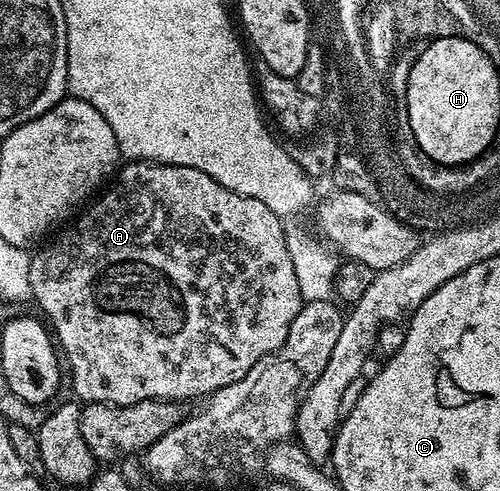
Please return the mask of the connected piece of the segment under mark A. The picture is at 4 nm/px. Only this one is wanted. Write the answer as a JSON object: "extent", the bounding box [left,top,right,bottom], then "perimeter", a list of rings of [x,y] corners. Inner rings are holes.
{"extent":[30,161,302,405],"perimeter":[[[147,161],[125,162],[119,168],[114,182],[96,201],[65,235],[57,234],[49,247],[41,246],[32,255],[30,265],[32,299],[44,310],[43,318],[54,332],[55,342],[66,360],[67,370],[68,367],[72,370],[72,387],[76,390],[75,398],[81,404],[134,405],[147,399],[185,401],[184,399],[192,399],[195,395],[207,397],[226,385],[242,381],[242,377],[246,377],[246,373],[254,369],[263,355],[277,351],[284,344],[290,325],[294,317],[298,317],[302,306],[298,273],[294,273],[294,261],[288,248],[289,236],[284,235],[284,227],[280,224],[283,223],[281,216],[266,209],[262,201],[226,189],[226,185],[214,181],[214,177],[202,173],[202,169],[197,167]]]}

